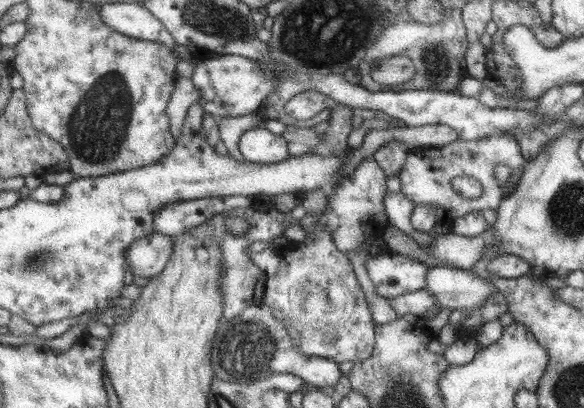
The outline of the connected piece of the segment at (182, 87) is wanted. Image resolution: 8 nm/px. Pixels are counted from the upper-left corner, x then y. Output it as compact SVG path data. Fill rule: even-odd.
M181 77L176 86L176 92L172 103L170 104L169 114L171 114L171 129L177 141L181 139L183 134L183 126L187 122L189 110L195 103L199 103L202 99L202 91L194 83L193 78Z

